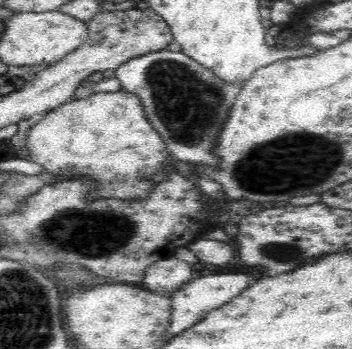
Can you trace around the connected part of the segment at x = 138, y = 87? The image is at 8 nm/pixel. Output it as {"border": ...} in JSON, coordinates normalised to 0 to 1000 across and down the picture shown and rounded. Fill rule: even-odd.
{"border":[[[480,140],[384,160],[327,195],[324,212],[347,238],[347,258],[398,278],[409,318],[415,318],[415,344],[426,347],[426,358],[449,375],[449,384],[472,410],[472,427],[494,453],[537,473],[580,467],[580,473],[597,473],[597,479],[616,479],[622,453],[611,444],[605,424],[622,398],[622,378],[642,350],[656,304],[690,252],[693,232],[642,241],[594,195],[574,189],[548,166],[511,146],[491,149]]]}

